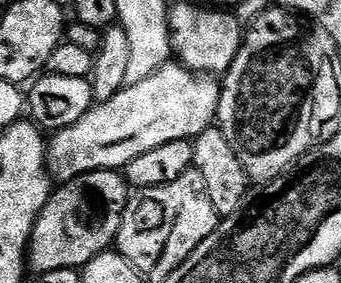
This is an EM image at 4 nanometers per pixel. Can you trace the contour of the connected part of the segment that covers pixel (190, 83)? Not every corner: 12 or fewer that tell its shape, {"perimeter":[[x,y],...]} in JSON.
{"perimeter":[[169,61],[47,144],[52,180],[126,169],[216,122],[218,78]]}

